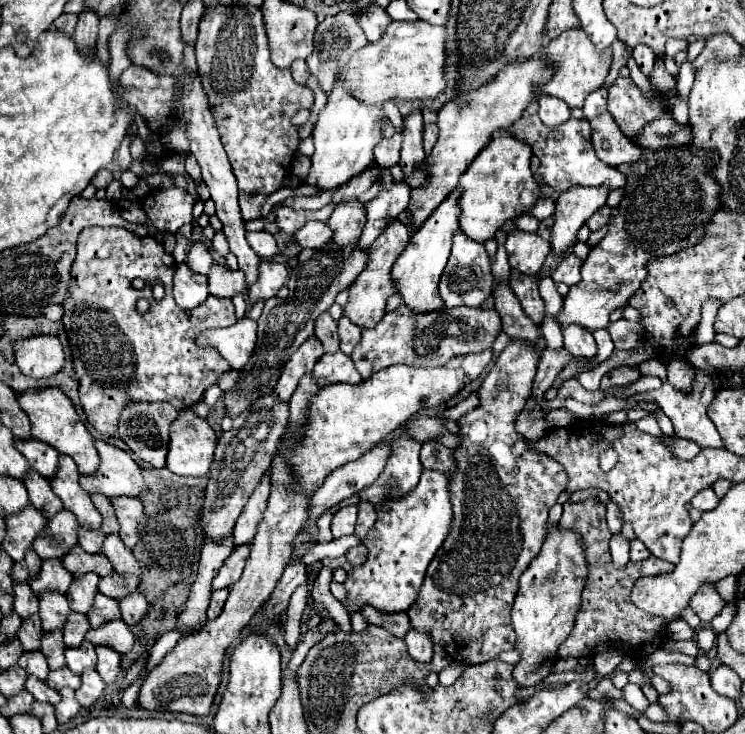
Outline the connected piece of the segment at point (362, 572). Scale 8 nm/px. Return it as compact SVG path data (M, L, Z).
M424 469L420 483L406 493L402 501L390 500L386 504L387 509L381 510L380 505L376 507L378 519L374 523L374 531L370 531L364 541L368 547L368 559L364 565L354 567L344 581L344 607L348 613L356 613L366 605L372 605L384 613L400 613L410 609L418 597L428 563L450 531L452 507L448 485L450 481L444 473Z

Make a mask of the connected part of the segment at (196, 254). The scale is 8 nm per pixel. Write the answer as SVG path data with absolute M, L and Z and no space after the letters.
M198 241L190 247L188 255L186 255L186 265L194 271L194 273L200 273L200 275L208 275L210 271L210 265L212 265L212 255L208 251L208 247Z

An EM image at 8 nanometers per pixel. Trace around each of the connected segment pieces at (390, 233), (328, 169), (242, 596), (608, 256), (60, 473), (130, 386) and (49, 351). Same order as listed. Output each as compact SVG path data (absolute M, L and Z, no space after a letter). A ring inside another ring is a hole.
M394 221L392 225L388 225L388 229L384 229L384 233L374 241L374 245L370 247L370 263L366 265L366 269L354 279L354 285L350 285L348 289L348 303L344 305L342 317L350 319L354 325L358 327L374 327L382 317L384 317L384 307L386 307L386 299L390 295L396 293L396 287L390 279L390 271L394 261L398 259L398 255L402 253L402 249L406 247L410 239L410 231L406 225L402 225L400 221Z
M336 83L326 107L318 113L318 121L312 131L316 151L312 155L312 167L304 183L314 185L320 191L330 191L350 181L350 177L356 177L356 173L362 173L362 169L374 161L372 149L382 139L380 115L380 107L370 107L356 101L344 91L342 83Z
M282 455L272 461L272 489L268 507L264 511L264 519L258 525L258 533L254 537L254 545L250 551L250 559L246 569L230 587L228 601L218 619L206 621L198 631L182 637L178 645L146 675L146 681L138 693L138 705L148 711L172 711L172 713L190 713L196 717L204 717L210 713L216 691L222 683L222 665L228 647L240 635L240 631L250 623L252 615L270 599L286 561L292 553L292 541L300 533L308 517L308 501L310 497L302 493L294 493L290 489L290 469Z
M678 147L662 151L644 149L644 157L644 161L620 169L628 175L626 197L622 199L606 237L590 249L590 255L582 265L582 281L570 287L564 297L562 313L558 313L562 329L572 323L590 331L606 327L608 315L614 309L624 307L646 279L646 263L652 257L696 245L704 237L704 225L722 209L718 199L720 185L710 177L716 159L714 153L690 153L688 147Z
M60 455L58 469L50 479L52 491L62 499L64 507L76 515L78 525L86 529L98 529L102 525L102 515L96 511L90 495L78 483L78 469L72 457Z
M88 227L78 237L78 253L70 273L70 297L62 303L62 323L72 349L72 367L80 385L80 405L88 423L92 423L96 431L104 435L118 433L118 417L128 401L168 401L178 411L188 409L190 403L198 403L202 399L204 391L214 385L222 373L230 371L230 365L222 361L222 355L216 349L198 347L196 337L206 329L220 329L238 321L232 299L208 295L202 305L190 311L180 309L172 297L172 277L176 271L174 265L174 257L164 251L158 239L138 237L136 233L130 233L122 227ZM134 277L144 279L144 289L136 291L132 287ZM154 279L164 283L166 295L162 301L152 297ZM140 297L146 297L152 303L152 309L144 315L136 313L136 301Z
M34 335L18 341L14 347L14 359L20 371L28 377L50 377L64 367L64 349L58 337Z

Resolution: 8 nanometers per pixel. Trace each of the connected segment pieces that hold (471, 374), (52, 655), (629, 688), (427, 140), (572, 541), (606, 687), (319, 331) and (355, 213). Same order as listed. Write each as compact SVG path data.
M482 351L476 355L464 355L464 357L454 357L450 361L450 367L462 367L466 373L466 385L472 383L474 379L478 379L482 375L482 371L486 369L486 365L492 361L492 351Z
M62 631L42 633L40 651L44 653L50 669L62 669L64 667L64 649L66 649L66 645L62 641Z
M628 683L628 685L624 687L624 699L626 699L626 701L628 701L636 711L640 711L640 713L644 713L646 707L650 705L648 699L644 697L642 689L640 689L638 685L632 685L632 683Z
M426 123L424 125L424 151L426 153L432 151L436 139L438 139L438 127L436 127L436 123Z
M548 527L548 537L526 573L520 577L520 589L512 607L512 625L518 635L516 649L522 653L514 669L514 679L522 687L532 687L552 673L558 661L558 647L572 633L576 613L582 603L582 589L586 585L586 553L582 537L570 529Z
M608 677L600 679L596 685L592 685L592 689L588 691L588 697L592 699L604 699L604 697L612 697L612 699L620 699L622 691L618 691L612 681Z
M324 313L316 321L316 333L314 335L322 341L326 353L338 353L340 351L340 339L338 339L336 321L330 317L330 313Z
M350 201L350 203L338 205L326 223L334 231L332 243L344 247L360 239L362 227L366 223L366 213L358 201Z

